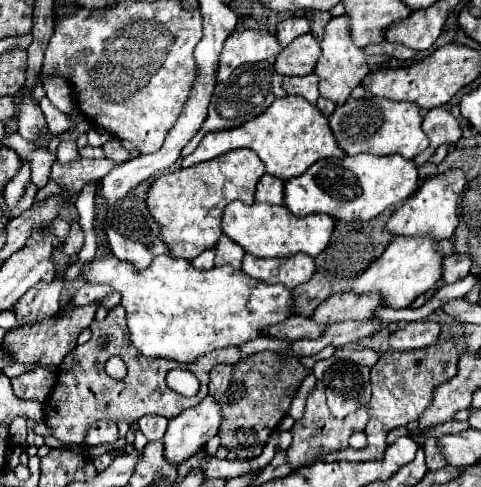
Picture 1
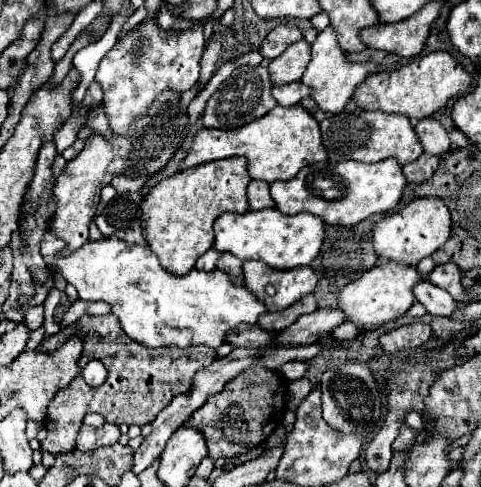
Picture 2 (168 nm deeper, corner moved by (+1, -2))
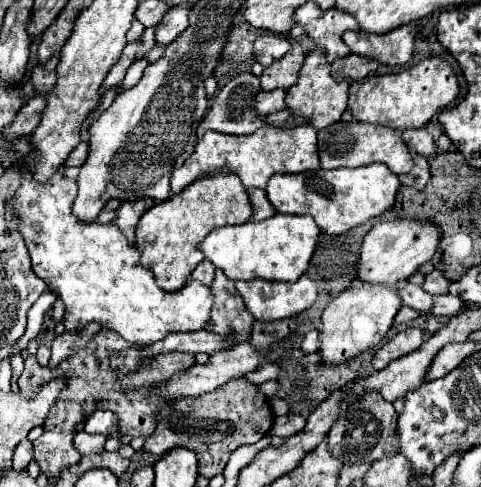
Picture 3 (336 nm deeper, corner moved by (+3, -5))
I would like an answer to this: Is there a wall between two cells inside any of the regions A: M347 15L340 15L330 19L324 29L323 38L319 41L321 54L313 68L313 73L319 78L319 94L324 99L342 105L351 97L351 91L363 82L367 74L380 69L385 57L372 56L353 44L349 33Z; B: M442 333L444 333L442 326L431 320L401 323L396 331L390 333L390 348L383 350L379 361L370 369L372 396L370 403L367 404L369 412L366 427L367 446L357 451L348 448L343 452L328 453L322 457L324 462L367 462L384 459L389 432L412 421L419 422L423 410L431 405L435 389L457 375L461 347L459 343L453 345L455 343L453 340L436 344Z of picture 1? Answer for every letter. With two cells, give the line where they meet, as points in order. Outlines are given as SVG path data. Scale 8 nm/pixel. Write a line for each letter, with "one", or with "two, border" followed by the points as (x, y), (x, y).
A: one
B: two, border (436, 344), (411, 350), (399, 351), (389, 349)

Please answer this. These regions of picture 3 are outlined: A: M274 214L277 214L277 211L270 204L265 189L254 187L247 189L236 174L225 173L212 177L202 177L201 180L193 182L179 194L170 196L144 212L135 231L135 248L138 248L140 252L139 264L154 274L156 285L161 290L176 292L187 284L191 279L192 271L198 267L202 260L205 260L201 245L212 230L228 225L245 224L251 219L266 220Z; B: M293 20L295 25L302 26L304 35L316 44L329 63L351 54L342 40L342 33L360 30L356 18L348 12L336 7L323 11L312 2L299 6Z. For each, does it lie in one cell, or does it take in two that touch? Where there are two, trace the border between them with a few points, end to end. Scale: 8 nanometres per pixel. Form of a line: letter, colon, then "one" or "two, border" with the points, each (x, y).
A: two, border (247, 189), (246, 193), (252, 211), (252, 218)
B: one

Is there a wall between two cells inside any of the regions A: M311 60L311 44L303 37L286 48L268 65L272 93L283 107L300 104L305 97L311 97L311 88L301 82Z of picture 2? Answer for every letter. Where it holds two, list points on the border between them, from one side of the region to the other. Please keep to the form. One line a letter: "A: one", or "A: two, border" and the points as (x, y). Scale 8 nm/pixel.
A: two, border (300, 81), (294, 80), (285, 84), (273, 84)

